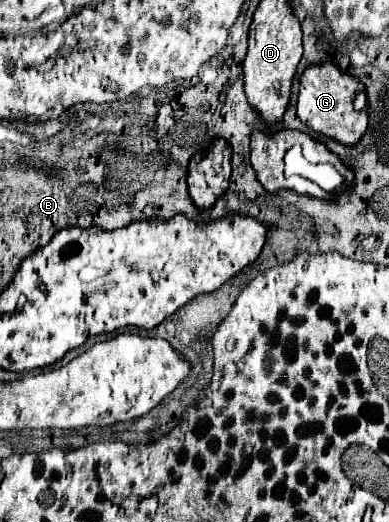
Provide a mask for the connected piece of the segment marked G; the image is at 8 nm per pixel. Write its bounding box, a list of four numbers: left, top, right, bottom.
[297,62,369,146]

